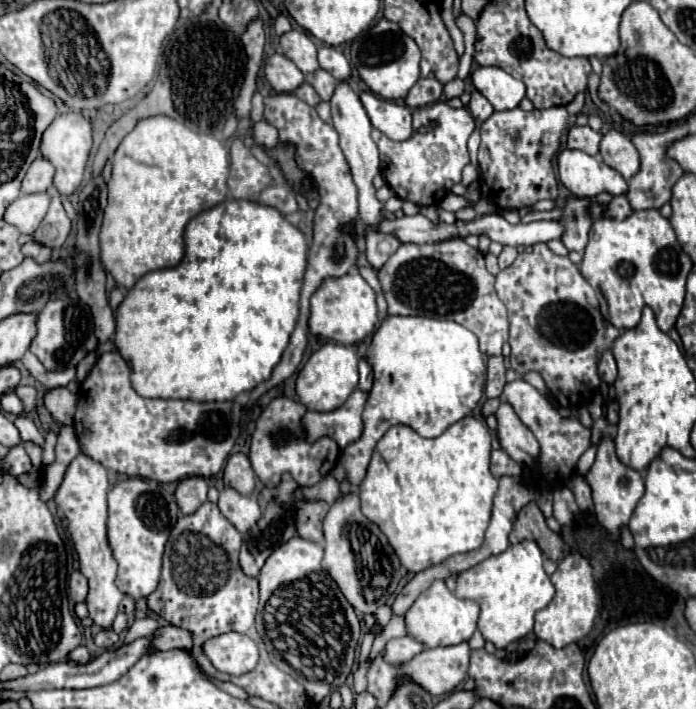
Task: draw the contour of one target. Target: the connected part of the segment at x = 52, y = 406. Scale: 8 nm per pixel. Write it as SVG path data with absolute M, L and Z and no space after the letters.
M67 387L51 389L47 393L47 397L45 397L45 405L47 405L47 409L49 409L49 413L51 413L55 423L59 423L59 425L73 425L77 397Z

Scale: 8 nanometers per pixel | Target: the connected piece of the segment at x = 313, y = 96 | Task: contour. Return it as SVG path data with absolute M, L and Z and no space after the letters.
M305 81L303 85L299 85L299 89L295 89L295 95L299 97L299 99L303 99L305 103L309 103L309 105L317 105L321 99L319 99L319 95L315 93L315 89L311 89L311 85Z

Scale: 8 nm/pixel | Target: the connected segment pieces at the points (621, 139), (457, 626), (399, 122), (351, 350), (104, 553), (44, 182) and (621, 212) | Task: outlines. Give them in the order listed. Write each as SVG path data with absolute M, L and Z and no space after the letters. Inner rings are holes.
M609 129L601 135L599 153L609 167L623 175L623 179L631 179L639 171L639 153L635 145L615 129Z
M433 581L427 591L423 591L411 609L405 613L405 629L407 635L419 641L423 647L439 647L439 645L457 645L461 641L469 641L473 631L477 629L479 605L471 599L457 599L445 585L445 581Z
M361 93L363 107L375 129L385 133L393 141L407 141L413 137L415 129L411 125L411 109L387 99L381 99L373 93Z
M325 343L309 357L309 361L299 371L295 391L299 401L307 405L309 411L333 411L347 401L347 397L355 391L357 381L359 381L359 373L357 373L355 347Z
M77 455L77 459L73 459L73 463L69 465L65 479L55 495L55 503L69 521L69 533L79 555L81 573L89 581L89 595L85 605L89 609L93 623L103 629L111 627L119 611L119 603L125 597L115 585L117 563L107 543L107 487L109 487L107 469L85 455Z
M43 157L35 159L21 183L21 193L39 193L43 189L49 189L51 187L51 181L53 181L53 165L49 161L45 161Z
M617 195L609 205L607 205L607 217L615 217L615 219L625 219L633 213L629 201L627 201L627 195Z

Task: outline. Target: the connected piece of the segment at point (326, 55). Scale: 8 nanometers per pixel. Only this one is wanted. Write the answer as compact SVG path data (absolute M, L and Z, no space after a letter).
M321 45L317 49L317 59L319 59L319 67L329 71L337 81L347 81L351 79L349 73L351 73L351 67L349 67L349 61L345 59L345 55L329 45Z

